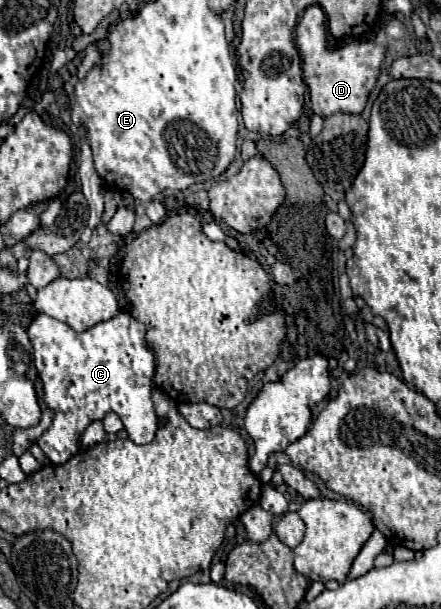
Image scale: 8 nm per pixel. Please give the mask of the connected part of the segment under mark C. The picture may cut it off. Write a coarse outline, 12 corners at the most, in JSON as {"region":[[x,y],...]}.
{"region":[[129,312],[75,332],[31,320],[53,464],[107,412],[135,444],[159,428],[155,356]]}

